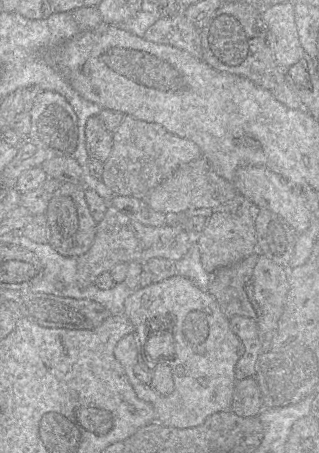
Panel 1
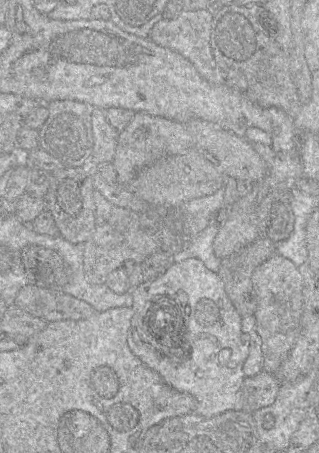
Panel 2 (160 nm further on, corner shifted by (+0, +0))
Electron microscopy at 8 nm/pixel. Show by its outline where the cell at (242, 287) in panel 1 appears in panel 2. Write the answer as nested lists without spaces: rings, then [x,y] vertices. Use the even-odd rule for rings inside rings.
[[[259,237],[221,259],[217,274],[227,296],[242,317],[253,315],[256,310],[256,295],[251,281],[253,271],[275,253],[274,242],[269,238]]]

